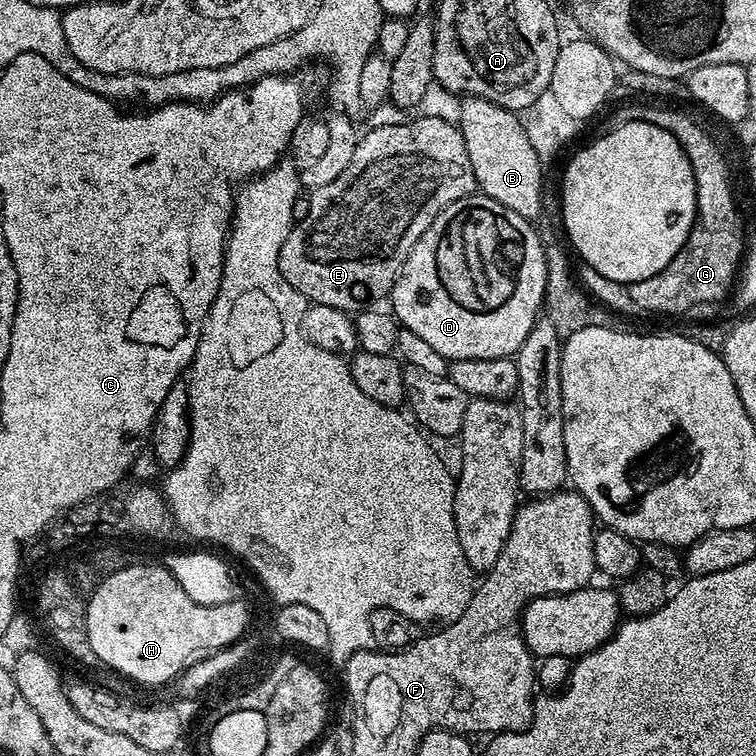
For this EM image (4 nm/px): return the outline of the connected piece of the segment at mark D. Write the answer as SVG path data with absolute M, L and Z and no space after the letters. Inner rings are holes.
M473 194L450 202L450 206L446 206L446 210L442 210L442 214L438 214L438 218L430 222L430 230L426 230L426 234L418 238L414 250L410 250L400 276L394 282L390 293L390 301L392 300L390 311L396 317L400 327L414 330L418 338L424 339L433 350L438 350L438 354L442 354L450 362L453 360L485 360L503 356L515 357L522 342L526 342L526 334L530 334L530 330L541 315L548 294L548 283L546 282L548 267L544 257L545 241L536 231L533 221L527 220L524 226L526 248L528 248L526 258L530 258L530 264L538 262L536 278L534 278L534 272L532 274L520 272L518 290L514 292L512 300L504 304L502 308L494 308L504 300L506 290L498 290L500 284L492 284L492 282L502 282L502 280L492 280L494 278L492 274L496 276L502 274L506 280L510 280L512 272L508 272L510 266L502 266L502 272L486 274L484 272L486 262L482 262L480 266L476 264L478 260L476 254L478 250L482 250L480 248L482 244L480 244L480 232L472 228L480 226L478 218L488 218L488 220L490 218L510 218L516 224L522 222L522 214L514 214L514 210L502 206L502 202L494 202L494 198L483 194ZM466 242L470 242L470 254L472 254L468 262L474 262L474 264L460 268L460 288L464 290L458 290L458 264L462 266L462 260L458 260L458 244L466 246ZM436 248L438 248L438 266L442 270L440 282L436 282L436 274L434 274L436 272L434 270ZM434 284L444 284L444 288L434 290Z

